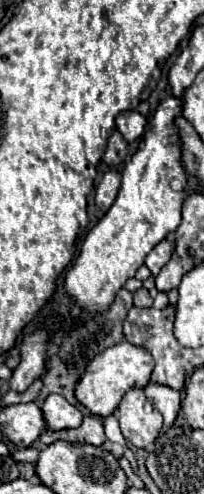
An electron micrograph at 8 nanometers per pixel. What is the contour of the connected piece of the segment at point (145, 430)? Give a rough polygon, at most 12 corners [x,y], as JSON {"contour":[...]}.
{"contour":[[133,388],[119,404],[125,440],[151,450],[163,416],[143,390]]}

